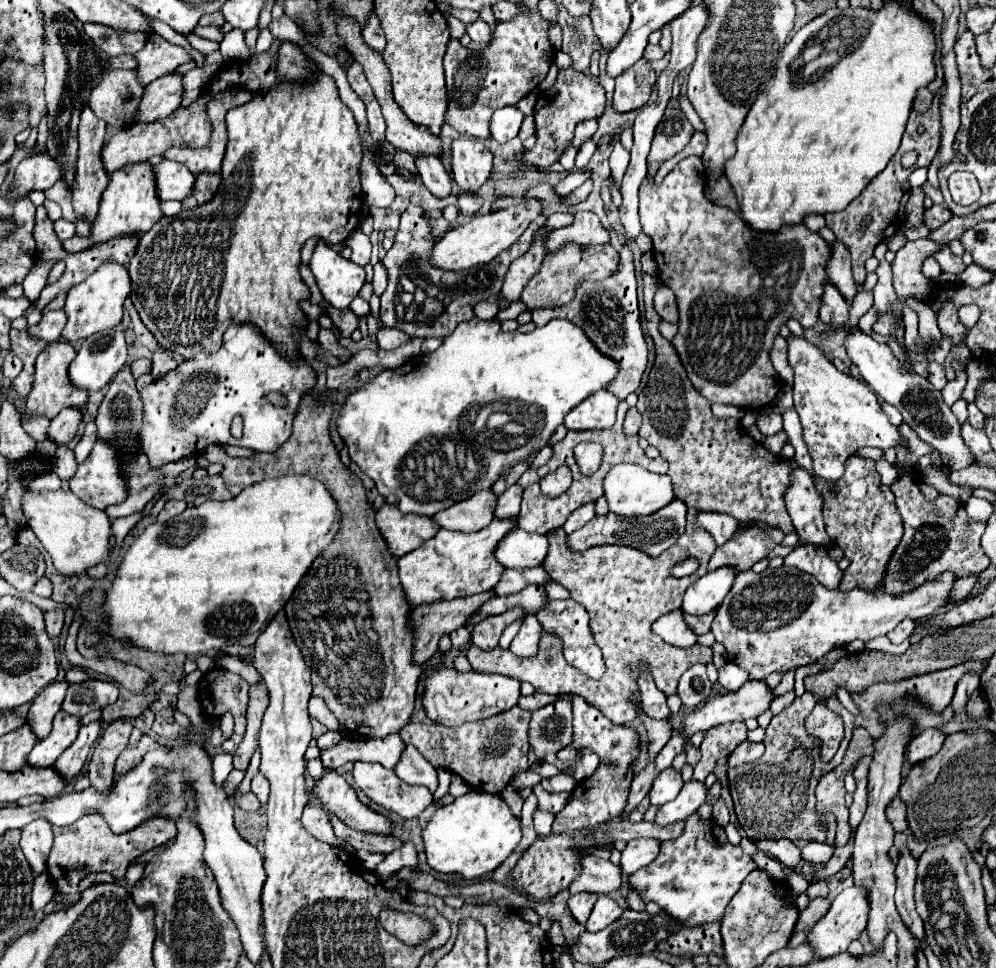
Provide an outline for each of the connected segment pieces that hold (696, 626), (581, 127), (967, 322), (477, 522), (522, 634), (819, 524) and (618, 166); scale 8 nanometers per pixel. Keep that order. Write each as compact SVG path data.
M715 612L705 614L705 616L689 616L689 614L683 614L683 620L687 622L687 626L689 626L695 634L707 634L709 628L711 628L713 618L715 618Z
M585 120L585 122L577 124L577 128L575 128L575 138L573 138L573 140L575 140L575 146L579 148L585 138L591 138L591 136L595 134L595 130L597 130L597 120Z
M964 305L959 310L959 320L961 324L971 330L973 324L976 324L980 316L980 310L976 305Z
M493 490L475 492L469 500L461 500L447 510L437 512L435 522L447 530L461 530L461 532L477 532L485 528L493 520L495 508L495 494Z
M525 616L525 622L523 622L519 634L513 638L509 650L519 657L537 656L541 632L543 632L543 628L541 628L539 620L535 616Z
M793 458L787 462L793 468L791 468L791 482L785 492L785 504L795 524L795 530L799 532L799 538L803 542L811 542L827 548L831 540L825 532L823 514L821 514L823 500L813 486L813 476L803 466L799 466Z
M619 141L614 143L613 151L609 158L611 176L618 189L621 187L622 178L630 162L630 152Z

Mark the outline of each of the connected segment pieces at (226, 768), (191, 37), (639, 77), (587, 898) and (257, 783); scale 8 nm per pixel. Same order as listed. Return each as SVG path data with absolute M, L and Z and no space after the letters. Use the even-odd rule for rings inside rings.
M221 752L221 756L213 758L213 780L217 786L221 786L225 782L225 778L229 776L229 772L233 770L231 766L231 754Z
M193 33L186 35L185 38L194 49L203 52L205 55L211 54L211 52L219 49L219 43L203 39Z
M637 60L631 68L627 68L617 78L613 108L617 112L641 108L649 100L655 80L657 80L657 74L653 72L651 64L647 60Z
M581 892L581 894L573 894L571 898L569 898L569 910L571 910L571 914L575 916L575 920L579 922L579 924L585 924L587 922L587 918L589 918L589 912L593 910L593 904L597 902L597 894L589 894L589 892Z
M257 774L255 778L253 778L253 782L251 782L251 790L253 790L253 794L261 800L261 804L267 804L267 794L269 794L269 782L261 776L261 774Z

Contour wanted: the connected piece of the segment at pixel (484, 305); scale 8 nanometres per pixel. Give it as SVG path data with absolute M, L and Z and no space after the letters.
M501 294L499 296L493 296L489 300L483 300L481 304L475 306L475 316L479 320L493 320L499 312L499 300L501 300Z

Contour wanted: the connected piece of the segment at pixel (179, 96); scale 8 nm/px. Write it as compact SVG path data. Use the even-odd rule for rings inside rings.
M173 70L157 78L145 88L143 102L139 104L139 122L153 122L169 116L183 100L183 74Z

